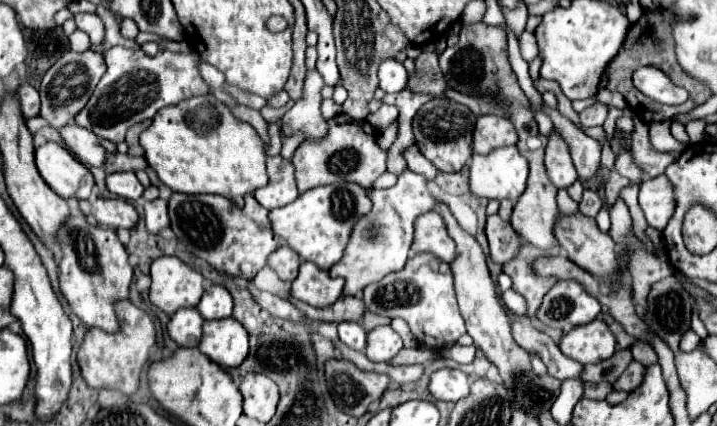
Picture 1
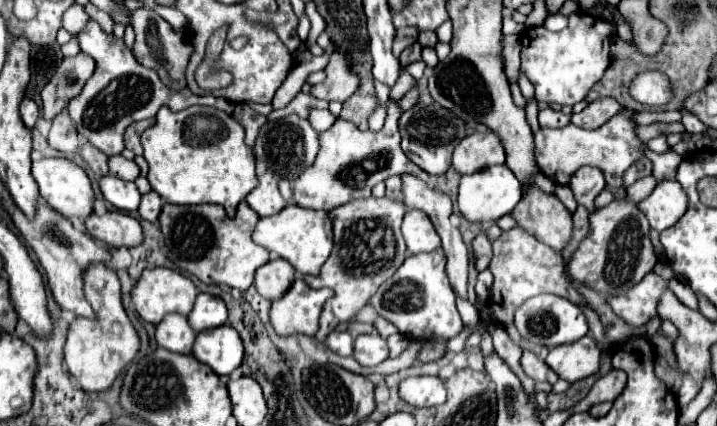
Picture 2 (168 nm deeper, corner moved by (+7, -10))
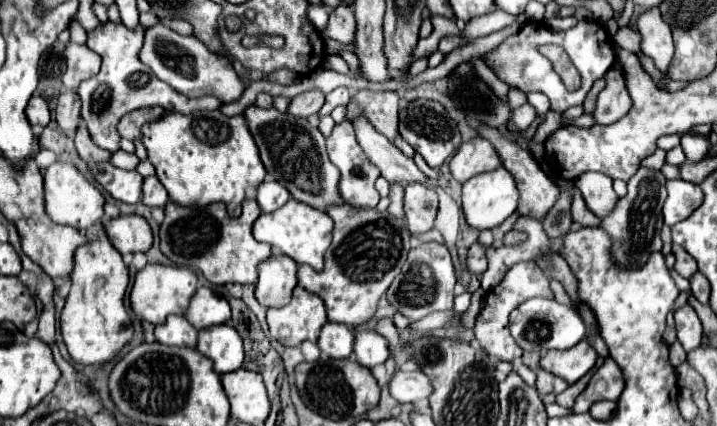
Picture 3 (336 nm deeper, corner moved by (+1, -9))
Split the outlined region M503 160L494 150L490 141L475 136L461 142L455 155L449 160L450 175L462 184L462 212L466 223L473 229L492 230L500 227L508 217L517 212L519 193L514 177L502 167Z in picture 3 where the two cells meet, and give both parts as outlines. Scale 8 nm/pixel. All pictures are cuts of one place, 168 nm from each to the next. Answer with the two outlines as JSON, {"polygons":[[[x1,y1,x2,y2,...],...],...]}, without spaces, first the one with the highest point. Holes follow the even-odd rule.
{"polygons":[[[475,136,461,142,455,155,449,160,450,175,460,184,488,171,498,169,503,163,490,141]],[[500,166,494,171,476,175,462,184,462,212,466,223,473,229,492,230,500,227,508,217,517,212,519,193,512,174]]]}

